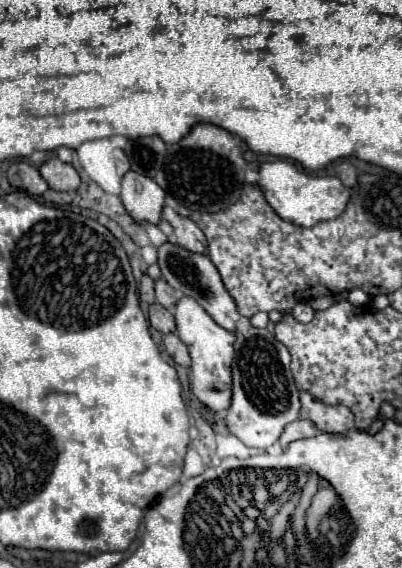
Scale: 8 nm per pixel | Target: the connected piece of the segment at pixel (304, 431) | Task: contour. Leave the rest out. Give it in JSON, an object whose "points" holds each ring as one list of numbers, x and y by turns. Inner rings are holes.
{"points":[[296,420,296,422,292,422,292,424,288,424,284,428,284,434,280,436,280,446,288,448,290,442,302,440,302,438,312,438,316,434,318,434,318,430,316,430,316,426,312,426,312,422,308,422,308,420]]}

